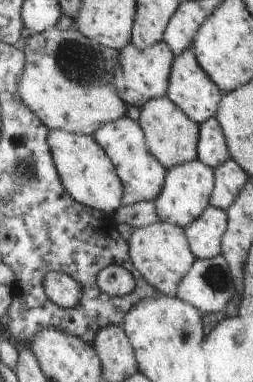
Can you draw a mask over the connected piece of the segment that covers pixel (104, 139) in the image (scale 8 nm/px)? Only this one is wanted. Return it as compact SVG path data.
M125 116L100 126L92 136L116 168L123 187L121 205L132 205L133 203L140 203L140 201L155 201L162 191L167 170L149 152L139 122Z

